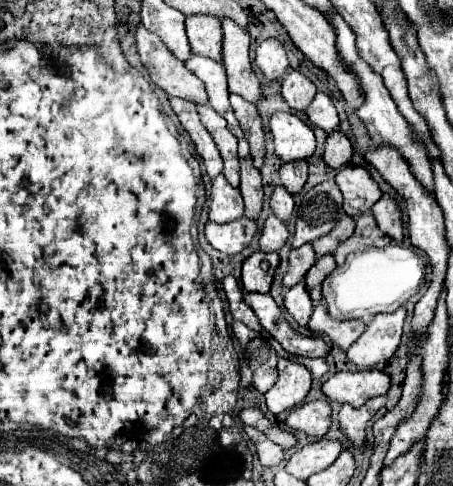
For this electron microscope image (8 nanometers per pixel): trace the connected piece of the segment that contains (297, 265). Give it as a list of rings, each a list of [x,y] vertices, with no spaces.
[[[310,244],[294,248],[290,252],[290,262],[288,262],[288,272],[284,276],[284,286],[292,288],[294,284],[302,282],[306,270],[310,270],[310,266],[314,266],[316,260],[318,260],[318,256]]]

